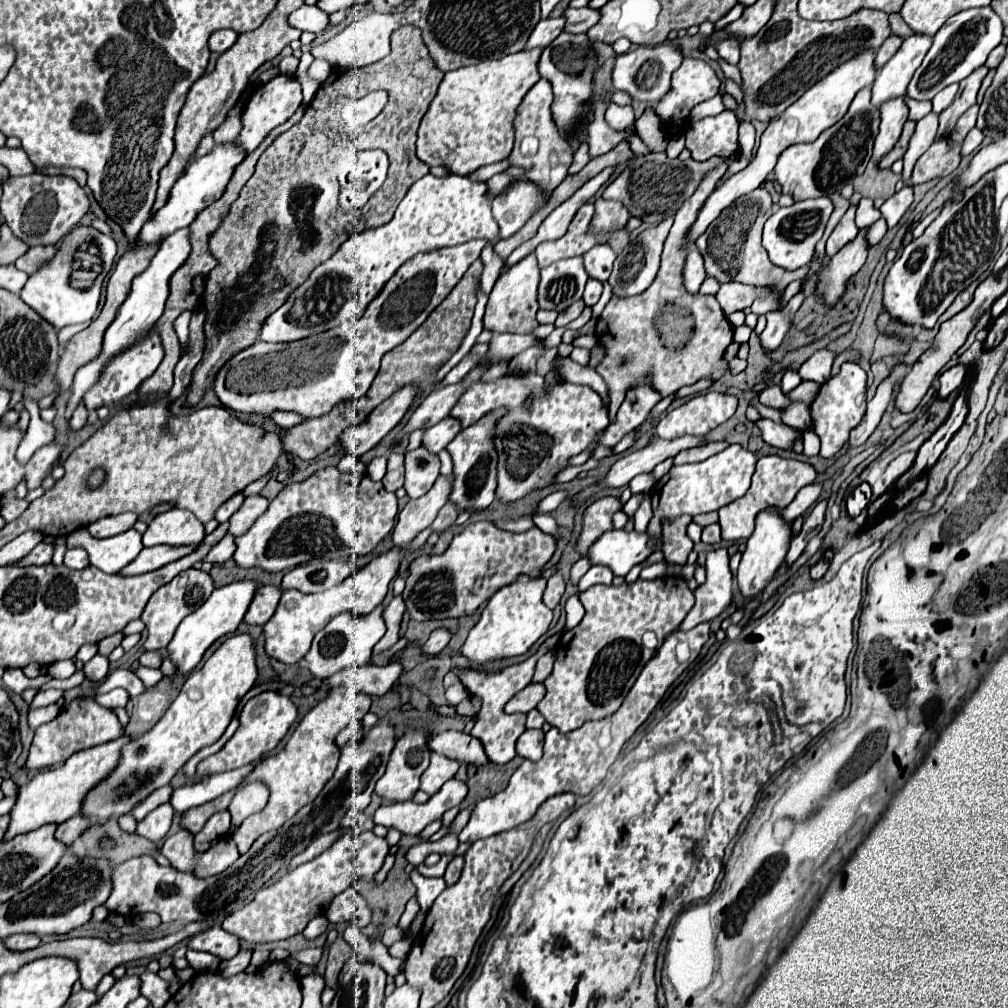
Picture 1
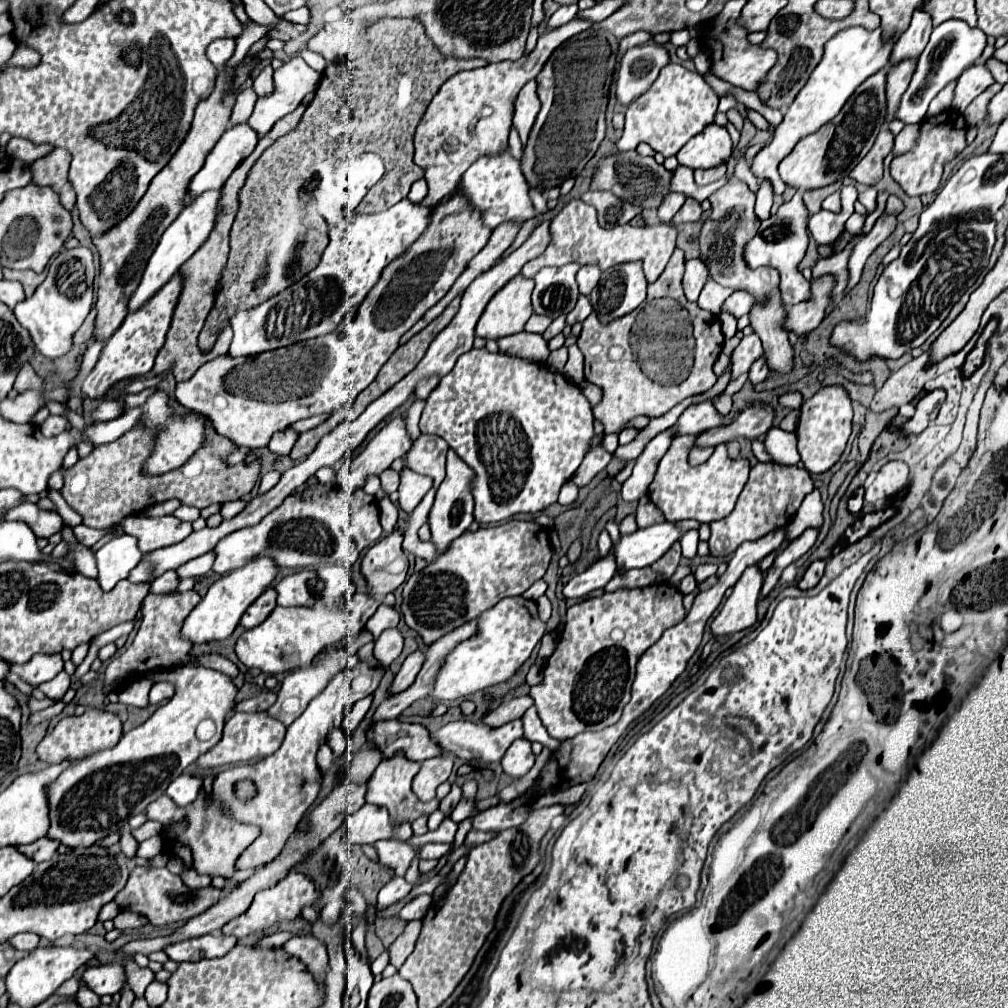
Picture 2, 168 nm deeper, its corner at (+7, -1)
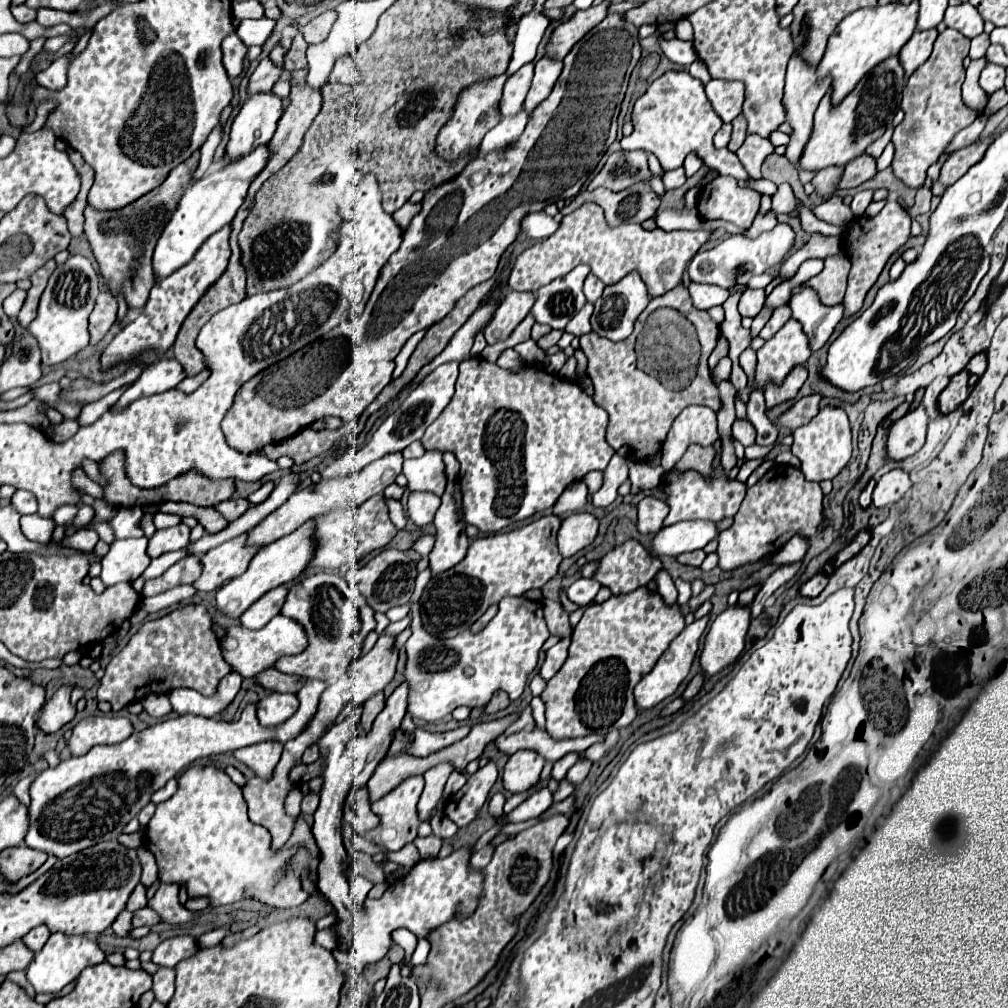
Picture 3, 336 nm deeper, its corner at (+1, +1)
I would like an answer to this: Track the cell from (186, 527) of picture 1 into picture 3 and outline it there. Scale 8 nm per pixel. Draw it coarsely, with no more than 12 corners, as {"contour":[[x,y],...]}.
{"contour":[[184,524],[160,530],[148,542],[148,556],[158,558],[190,542]]}

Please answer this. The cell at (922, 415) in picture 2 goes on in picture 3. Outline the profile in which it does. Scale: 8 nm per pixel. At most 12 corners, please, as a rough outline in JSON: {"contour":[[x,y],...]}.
{"contour":[[922,406],[896,420],[886,458],[900,462],[924,446],[928,416]]}

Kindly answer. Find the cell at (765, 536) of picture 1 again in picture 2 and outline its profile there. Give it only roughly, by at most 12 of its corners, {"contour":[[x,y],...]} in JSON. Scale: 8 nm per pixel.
{"contour":[[744,570],[710,626],[716,636],[756,622],[764,574]]}

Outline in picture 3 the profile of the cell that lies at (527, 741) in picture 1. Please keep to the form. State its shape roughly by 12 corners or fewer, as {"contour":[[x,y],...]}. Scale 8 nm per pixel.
{"contour":[[532,750],[510,756],[504,788],[526,792],[540,780],[544,758]]}

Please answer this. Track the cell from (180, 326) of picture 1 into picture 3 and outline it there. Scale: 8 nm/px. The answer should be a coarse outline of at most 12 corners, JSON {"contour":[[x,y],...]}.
{"contour":[[124,388],[90,402],[78,416],[80,426],[92,424],[110,410]]}

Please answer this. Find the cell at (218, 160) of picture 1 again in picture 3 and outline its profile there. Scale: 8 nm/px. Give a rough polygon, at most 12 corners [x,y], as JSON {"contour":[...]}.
{"contour":[[250,96],[232,122],[222,164],[272,140],[282,100]]}

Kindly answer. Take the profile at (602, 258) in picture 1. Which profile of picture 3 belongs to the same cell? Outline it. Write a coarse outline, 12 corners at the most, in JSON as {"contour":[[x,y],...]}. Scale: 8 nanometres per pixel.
{"contour":[[590,274],[584,282],[588,302],[602,296],[604,284]]}

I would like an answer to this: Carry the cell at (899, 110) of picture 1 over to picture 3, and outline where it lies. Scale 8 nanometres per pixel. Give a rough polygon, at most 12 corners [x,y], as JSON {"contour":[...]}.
{"contour":[[936,28],[916,30],[900,52],[906,76],[928,60]]}

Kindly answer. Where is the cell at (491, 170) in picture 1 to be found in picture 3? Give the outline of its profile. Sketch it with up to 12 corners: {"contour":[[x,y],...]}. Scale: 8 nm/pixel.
{"contour":[[534,62],[504,84],[500,114],[522,108]]}

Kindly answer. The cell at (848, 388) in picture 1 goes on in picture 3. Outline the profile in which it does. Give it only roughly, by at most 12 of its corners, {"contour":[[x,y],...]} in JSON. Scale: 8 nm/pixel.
{"contour":[[822,408],[794,430],[790,450],[810,482],[836,478],[850,460],[842,408]]}

